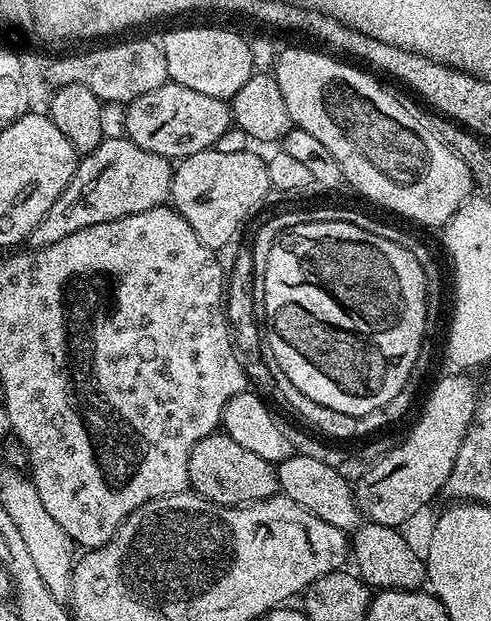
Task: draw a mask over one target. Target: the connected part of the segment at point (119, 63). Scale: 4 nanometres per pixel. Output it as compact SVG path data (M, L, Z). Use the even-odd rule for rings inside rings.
M127 40L124 44L111 42L108 48L95 48L92 52L83 52L80 56L67 56L64 60L55 60L47 68L47 76L52 85L80 84L89 86L97 98L108 105L126 106L149 90L157 90L168 83L165 54L158 43L151 40Z

